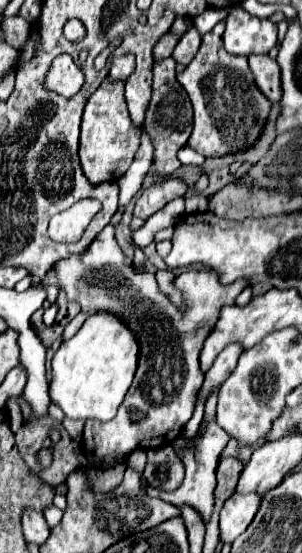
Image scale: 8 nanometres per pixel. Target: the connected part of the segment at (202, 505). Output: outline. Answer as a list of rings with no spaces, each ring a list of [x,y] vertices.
[[[210,420],[208,422],[208,426],[206,426],[206,430],[204,430],[204,434],[196,440],[196,444],[194,444],[194,448],[192,450],[184,450],[184,452],[180,452],[180,450],[176,450],[178,452],[178,456],[182,458],[182,462],[184,462],[184,468],[186,468],[186,478],[184,478],[184,482],[180,484],[180,488],[178,490],[174,490],[174,492],[166,492],[166,490],[156,490],[156,488],[152,488],[152,486],[148,486],[148,482],[146,482],[146,478],[142,476],[142,470],[144,470],[144,460],[146,460],[146,450],[136,450],[136,452],[132,452],[130,456],[128,456],[128,460],[132,460],[132,466],[140,472],[140,486],[142,486],[142,490],[146,492],[146,496],[148,498],[160,498],[160,500],[164,500],[164,502],[170,502],[170,504],[174,504],[174,506],[192,506],[202,518],[204,518],[204,524],[208,524],[210,522],[210,516],[212,516],[212,510],[214,510],[214,488],[216,488],[216,476],[214,476],[214,470],[216,470],[216,466],[218,466],[218,458],[220,458],[220,452],[222,452],[222,448],[226,446],[226,442],[230,440],[230,436],[214,422],[214,420]]]

